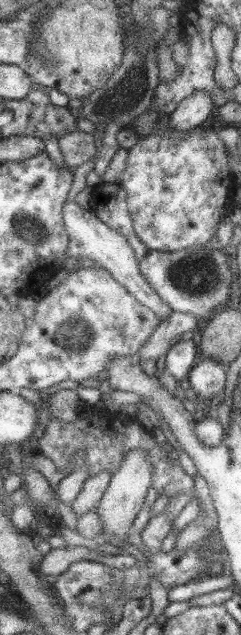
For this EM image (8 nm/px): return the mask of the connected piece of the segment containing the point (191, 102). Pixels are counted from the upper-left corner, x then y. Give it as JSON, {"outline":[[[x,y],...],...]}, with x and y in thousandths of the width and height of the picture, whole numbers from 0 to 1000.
{"outline":[[[822,142],[739,162],[718,176],[697,180],[693,195],[722,206],[784,206],[846,192],[884,175],[876,154],[842,142]]]}

